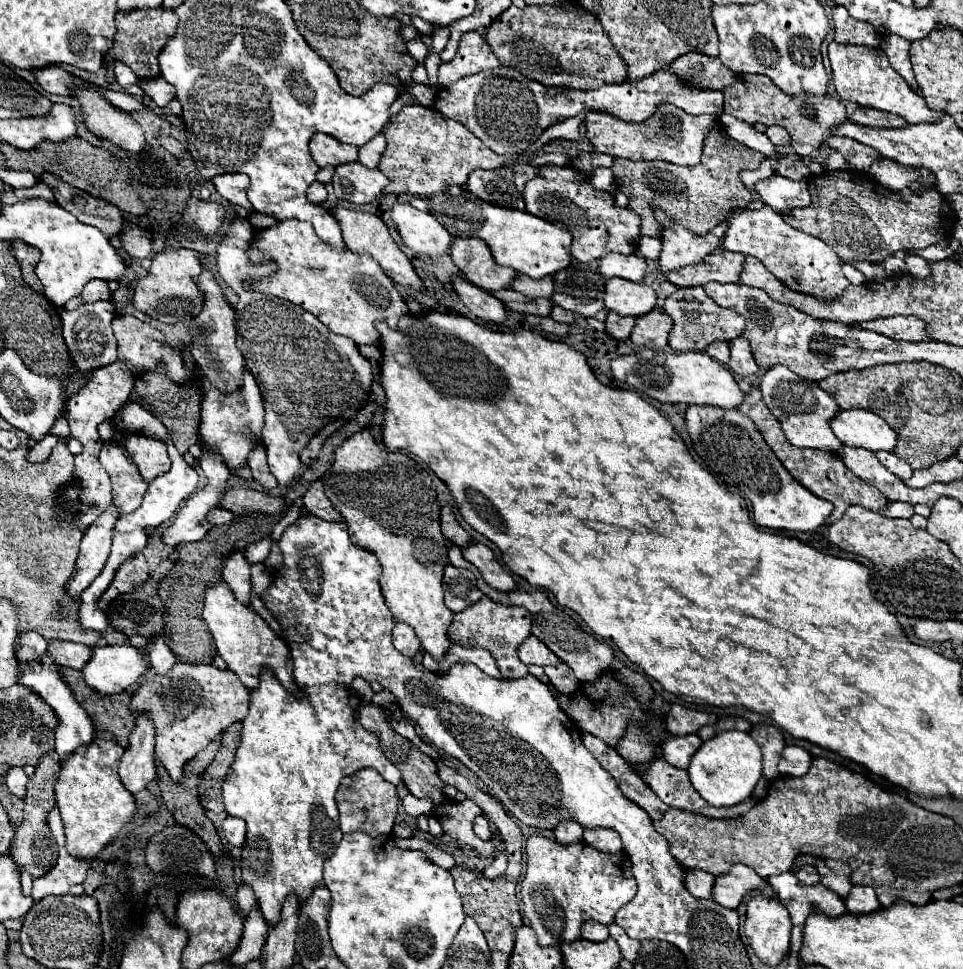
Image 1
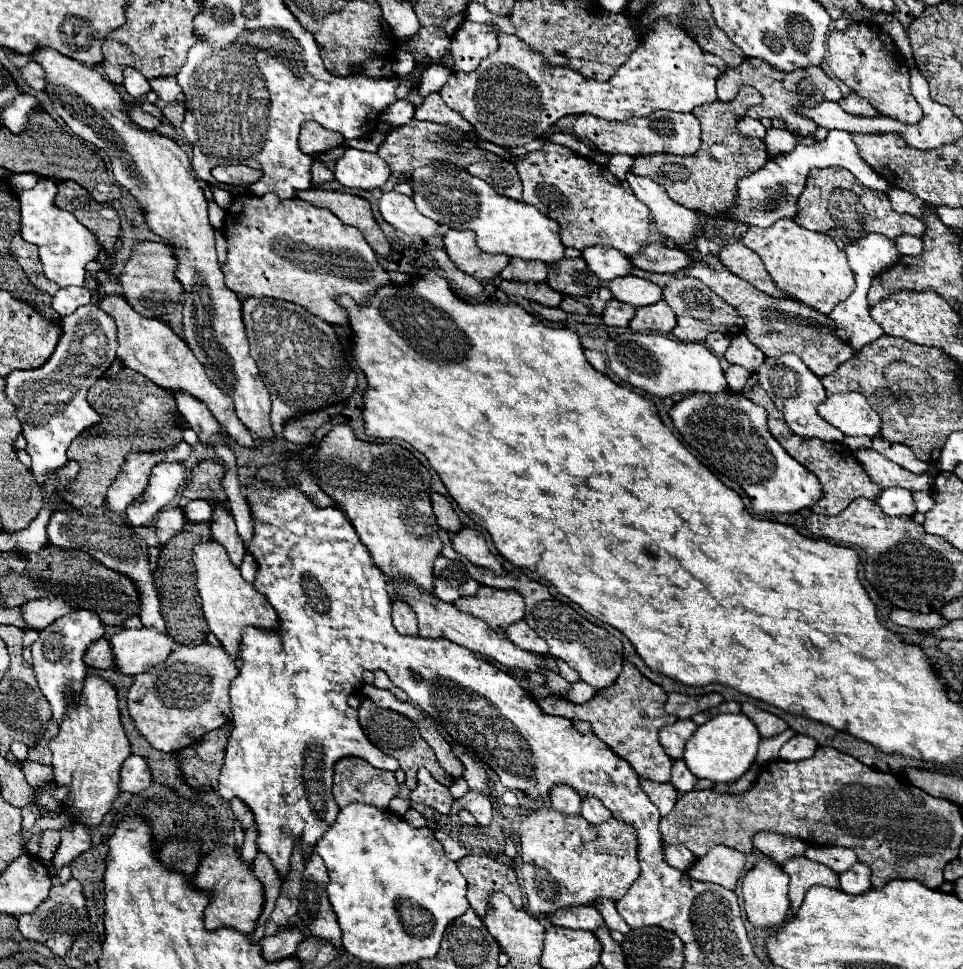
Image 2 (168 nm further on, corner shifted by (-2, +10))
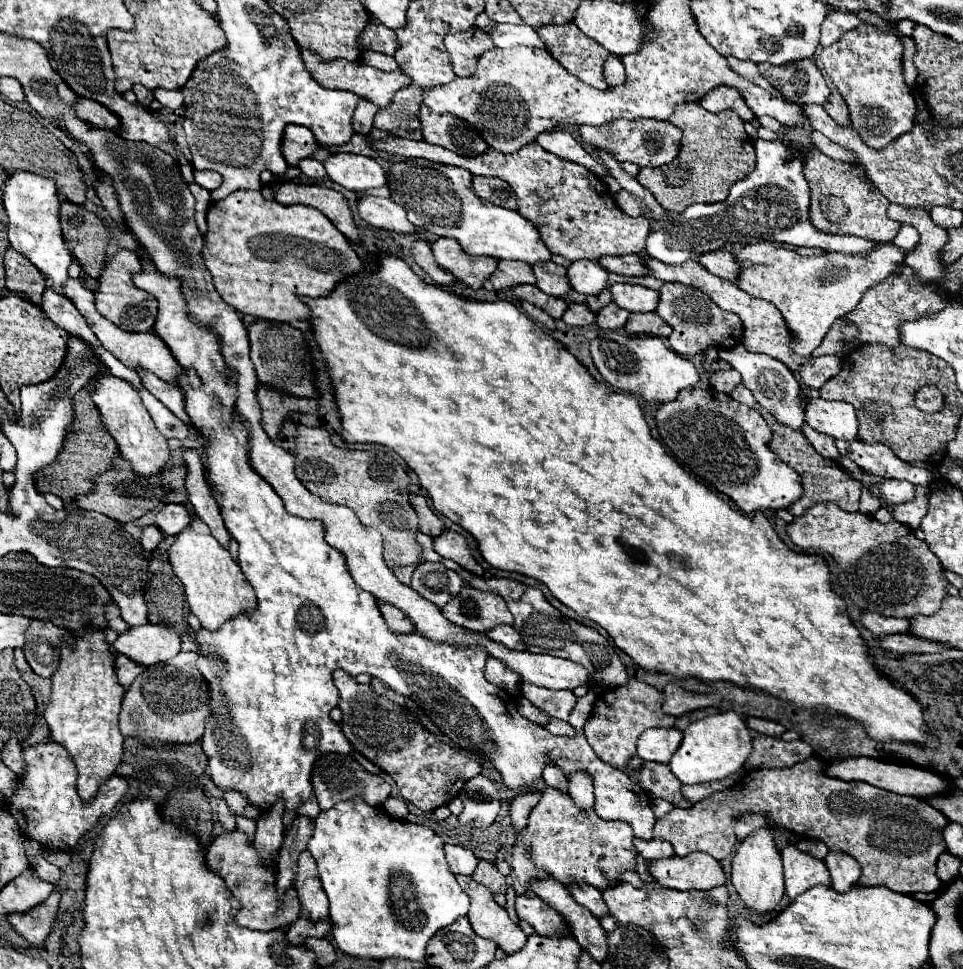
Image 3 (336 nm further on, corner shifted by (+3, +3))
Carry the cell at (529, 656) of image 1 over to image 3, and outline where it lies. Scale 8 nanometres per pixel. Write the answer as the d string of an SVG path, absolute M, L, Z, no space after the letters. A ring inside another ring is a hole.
M512 625L494 627L492 631L488 631L488 637L490 637L490 639L496 639L498 643L504 643L506 647L512 647L512 649L526 649L524 641L520 639L520 635L514 631Z

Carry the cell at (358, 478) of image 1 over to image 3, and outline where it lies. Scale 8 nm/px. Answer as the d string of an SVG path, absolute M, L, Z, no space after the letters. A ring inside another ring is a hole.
M298 427L296 437L296 477L320 499L350 507L366 529L376 529L384 537L384 561L388 567L418 567L422 545L416 541L418 515L410 503L410 477L404 467L384 451L342 449L332 443L332 435L316 427Z

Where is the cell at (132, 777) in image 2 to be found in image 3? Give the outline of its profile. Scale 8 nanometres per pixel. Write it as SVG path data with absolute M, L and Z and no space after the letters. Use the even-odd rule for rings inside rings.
M42 743L36 747L28 747L24 751L26 771L18 779L14 799L8 803L8 811L18 821L20 829L26 837L40 841L46 849L64 849L70 851L78 839L106 813L114 809L114 805L128 791L128 781L122 775L112 775L94 797L92 803L82 803L76 793L76 769L70 755L64 747L56 743Z

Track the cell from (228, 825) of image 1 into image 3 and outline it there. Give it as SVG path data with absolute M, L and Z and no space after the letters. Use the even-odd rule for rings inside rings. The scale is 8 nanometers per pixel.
M224 791L224 801L230 809L230 813L234 813L236 817L250 817L250 819L258 819L258 809L252 809L252 805L248 803L246 795L236 793L236 791Z

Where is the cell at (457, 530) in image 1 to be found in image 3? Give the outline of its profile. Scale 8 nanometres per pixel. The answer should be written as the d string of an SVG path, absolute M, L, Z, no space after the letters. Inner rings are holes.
M412 495L412 507L416 507L418 519L420 519L420 531L428 533L432 537L438 537L446 527L442 519L428 507L426 499L422 495Z

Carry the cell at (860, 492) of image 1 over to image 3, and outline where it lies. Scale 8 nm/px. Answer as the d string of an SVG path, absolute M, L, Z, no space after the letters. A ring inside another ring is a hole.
M738 385L736 391L732 393L732 397L738 399L740 403L746 403L746 405L758 409L758 411L762 413L762 417L766 419L766 423L768 423L770 429L772 429L770 449L772 449L784 463L788 463L794 471L800 473L802 485L804 485L804 491L806 491L806 493L802 495L800 501L796 501L796 505L792 505L792 507L788 509L794 517L804 515L806 509L810 509L810 507L816 505L816 503L834 503L834 505L838 505L838 507L844 509L844 511L858 511L858 499L860 499L860 491L862 491L862 483L860 483L860 481L852 479L852 477L840 467L840 463L836 463L834 459L822 457L822 455L810 445L810 441L804 437L802 431L794 431L794 429L790 429L790 427L780 425L768 411L764 411L764 409L756 403L756 399L752 397L752 393L746 391L744 385Z

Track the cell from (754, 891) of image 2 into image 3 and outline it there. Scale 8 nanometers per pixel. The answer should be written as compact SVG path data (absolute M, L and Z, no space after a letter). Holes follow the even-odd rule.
M756 831L750 839L742 841L734 859L732 859L732 885L736 887L740 899L746 909L754 915L770 915L776 911L778 903L784 897L784 875L782 875L782 859L772 843L772 835L764 835L764 831Z

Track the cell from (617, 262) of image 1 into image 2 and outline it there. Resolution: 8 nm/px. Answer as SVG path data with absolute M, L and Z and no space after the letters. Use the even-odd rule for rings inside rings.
M605 246L585 248L583 260L587 262L587 268L603 282L611 282L613 278L625 276L633 268L625 254L617 252L615 248L605 248Z

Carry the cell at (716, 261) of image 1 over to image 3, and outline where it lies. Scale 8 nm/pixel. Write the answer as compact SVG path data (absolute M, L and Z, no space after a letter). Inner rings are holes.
M622 255L622 257L608 257L598 259L604 269L618 273L618 275L648 275L648 267L640 255Z

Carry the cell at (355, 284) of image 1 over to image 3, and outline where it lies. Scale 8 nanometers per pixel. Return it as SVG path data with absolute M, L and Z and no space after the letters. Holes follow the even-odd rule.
M236 191L224 201L216 201L208 209L208 233L204 237L206 267L214 277L220 297L236 311L272 321L308 321L310 309L302 297L330 295L340 281L362 273L362 261L354 253L350 241L322 215L308 205L280 205L264 199L258 191Z

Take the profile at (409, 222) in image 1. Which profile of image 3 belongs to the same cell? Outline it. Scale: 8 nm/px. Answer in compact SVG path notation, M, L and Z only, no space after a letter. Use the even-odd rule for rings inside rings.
M364 195L358 201L358 213L366 223L380 227L380 229L388 229L394 233L414 233L416 231L416 227L408 221L404 209L392 199Z

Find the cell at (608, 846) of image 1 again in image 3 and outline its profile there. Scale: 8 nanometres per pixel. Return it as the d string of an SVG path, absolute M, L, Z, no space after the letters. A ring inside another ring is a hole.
M570 775L568 781L570 781L568 795L576 803L576 807L582 811L588 811L590 807L594 807L594 787L588 775Z

